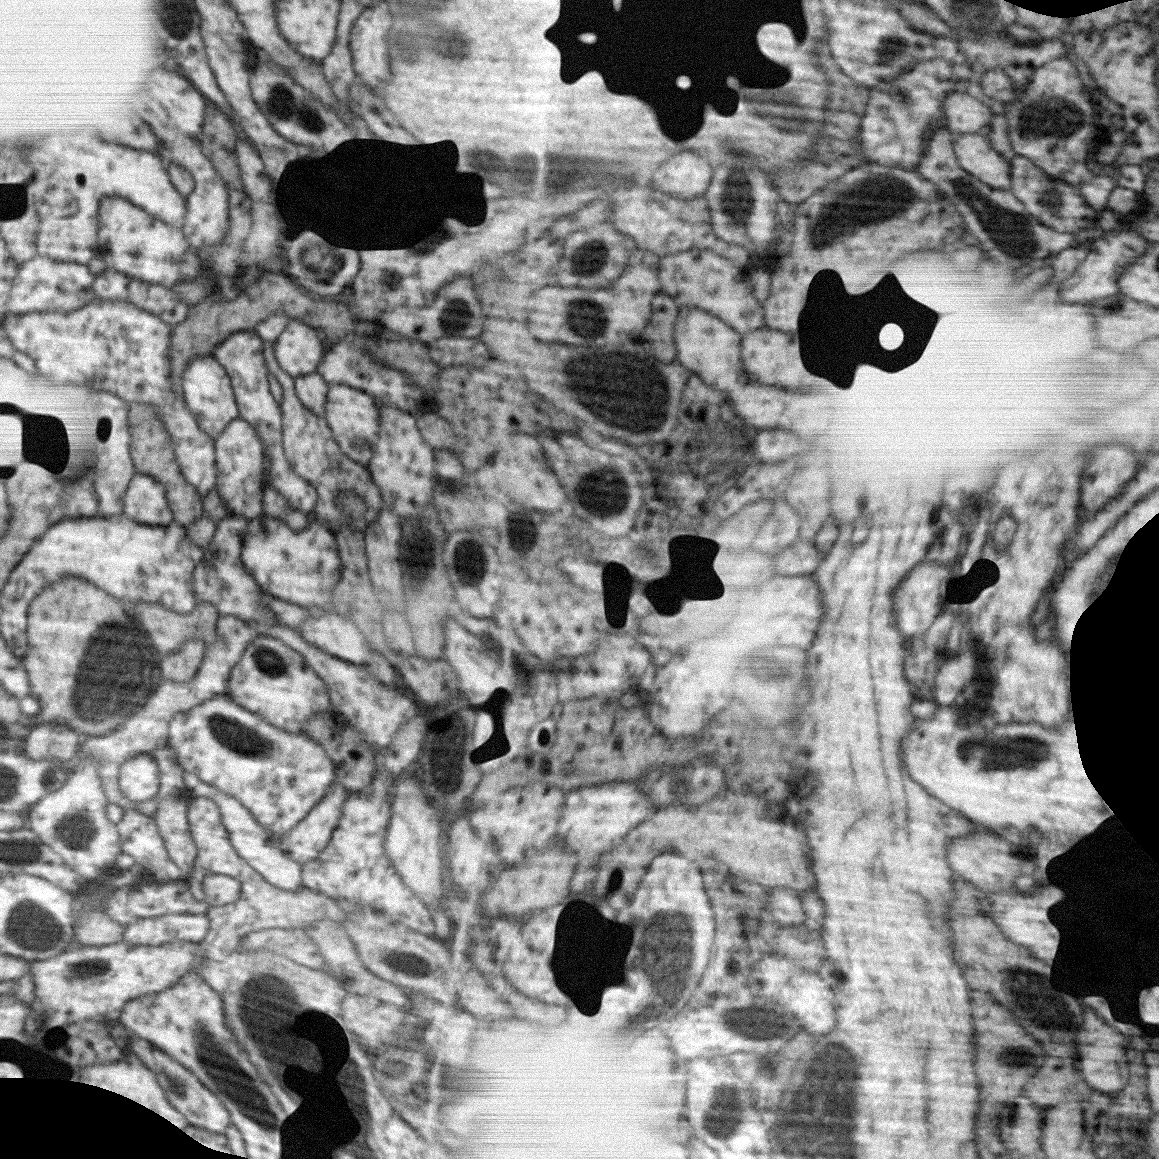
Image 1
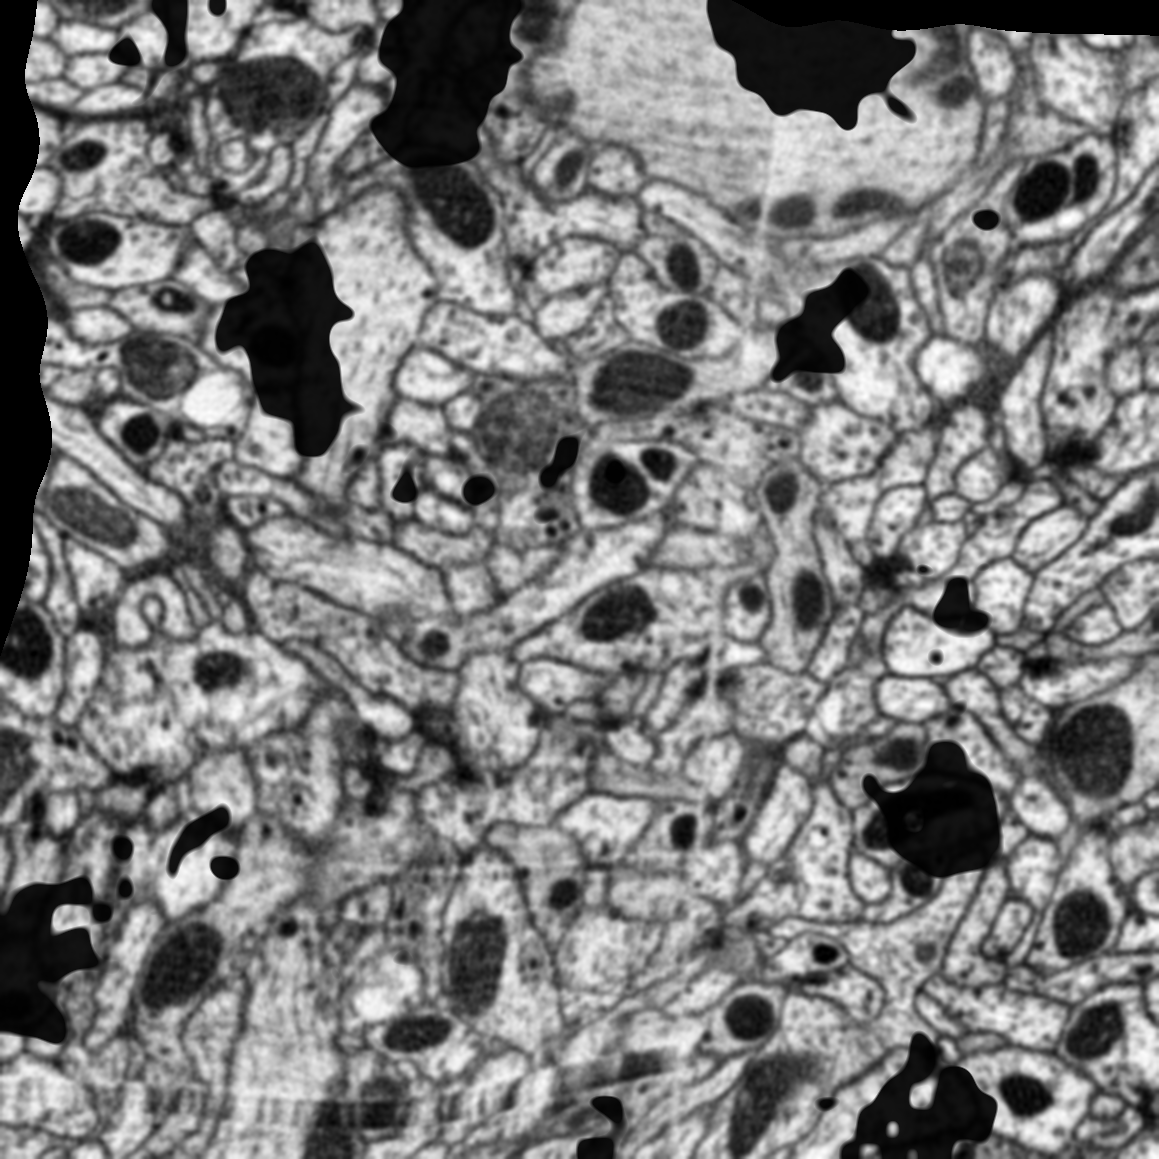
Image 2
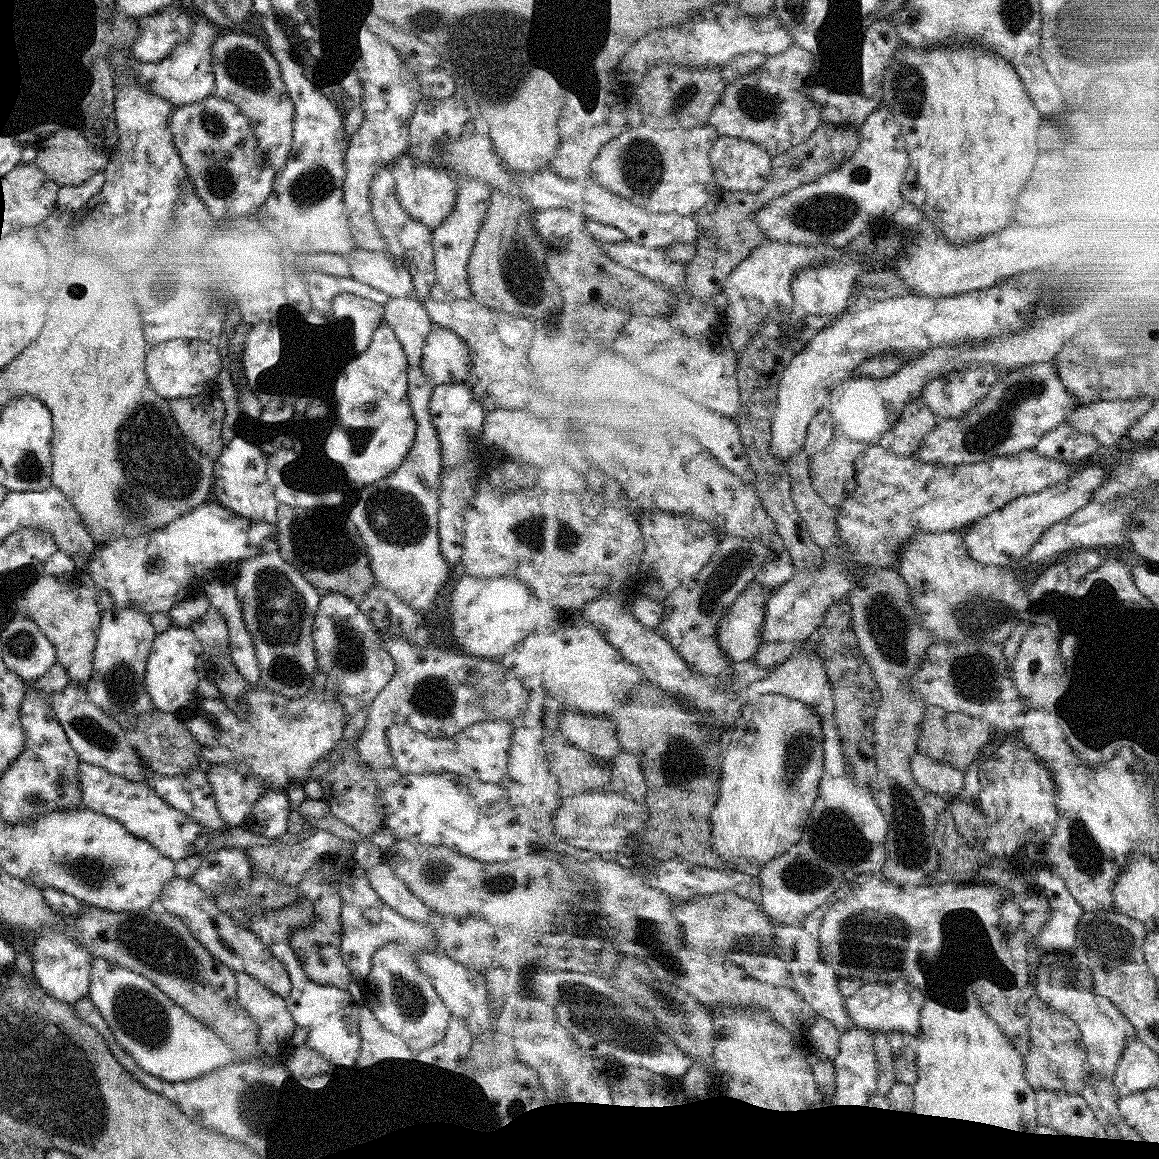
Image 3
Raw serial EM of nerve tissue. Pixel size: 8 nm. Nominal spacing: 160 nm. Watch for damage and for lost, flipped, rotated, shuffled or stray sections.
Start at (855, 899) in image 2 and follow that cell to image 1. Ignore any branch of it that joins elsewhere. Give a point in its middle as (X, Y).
(353, 867)

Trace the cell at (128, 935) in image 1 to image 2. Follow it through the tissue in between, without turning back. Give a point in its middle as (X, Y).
(933, 1013)

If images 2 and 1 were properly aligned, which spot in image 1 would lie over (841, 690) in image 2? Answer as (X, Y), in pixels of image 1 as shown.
(385, 647)

